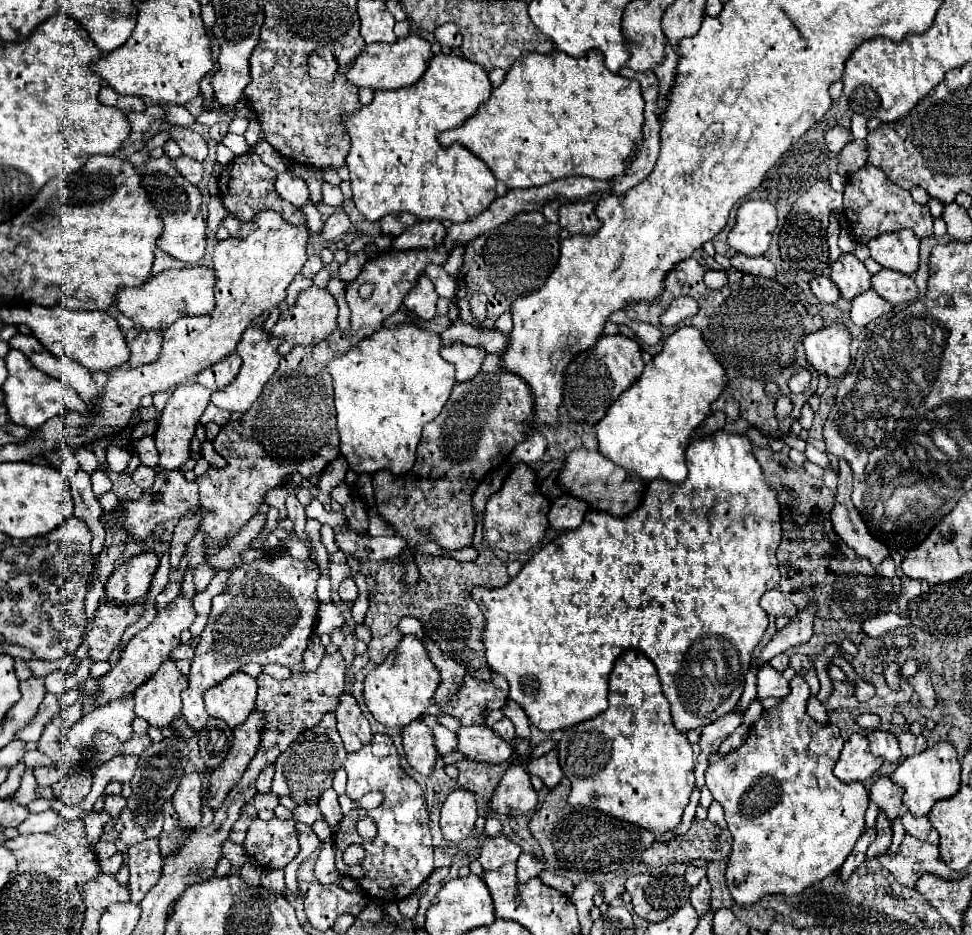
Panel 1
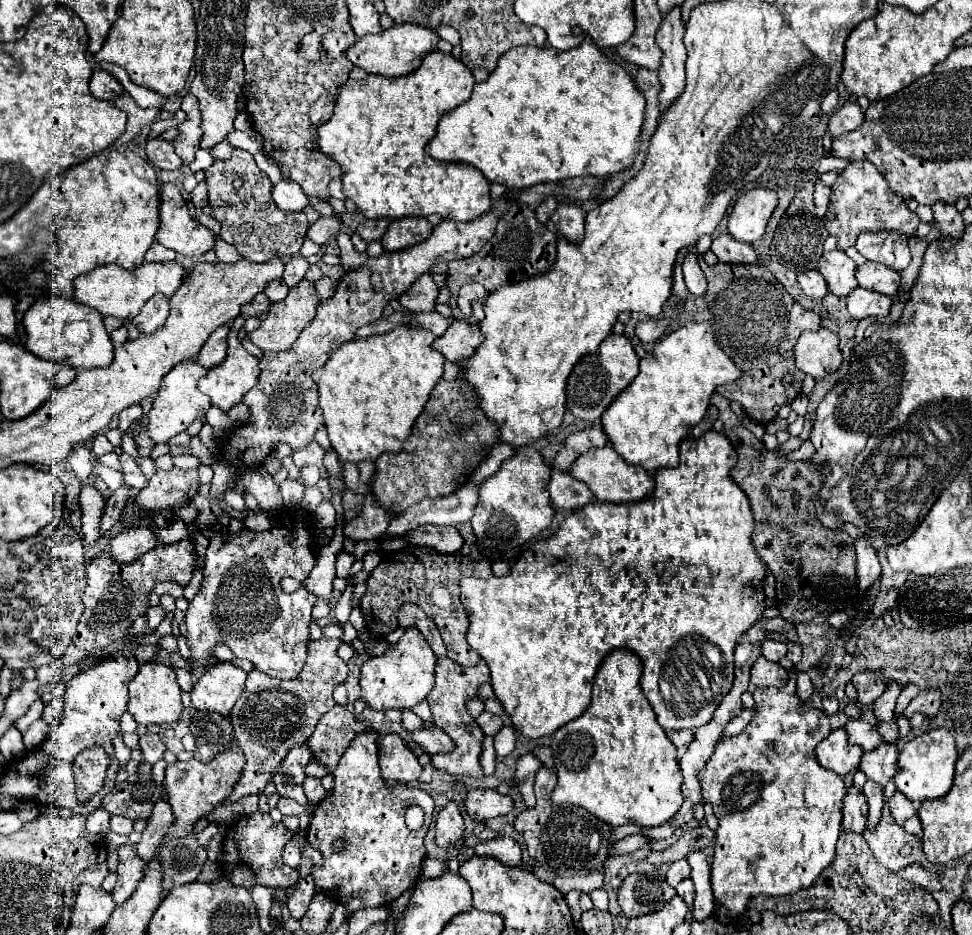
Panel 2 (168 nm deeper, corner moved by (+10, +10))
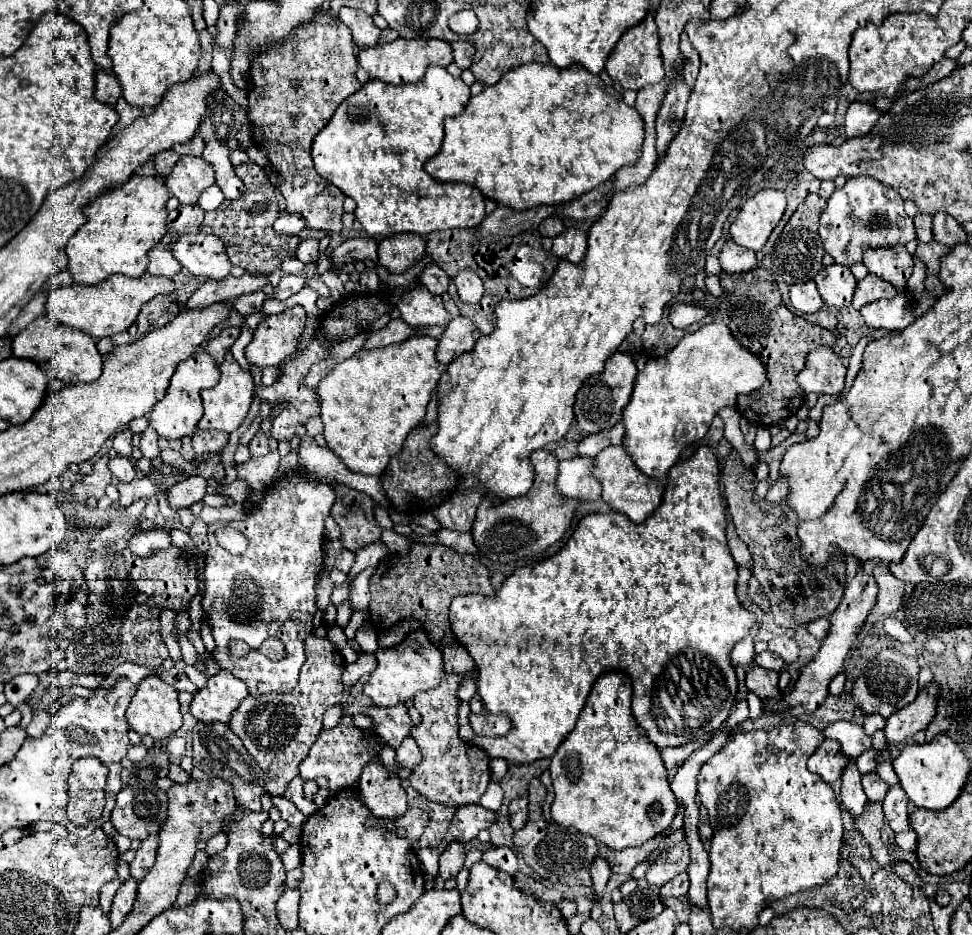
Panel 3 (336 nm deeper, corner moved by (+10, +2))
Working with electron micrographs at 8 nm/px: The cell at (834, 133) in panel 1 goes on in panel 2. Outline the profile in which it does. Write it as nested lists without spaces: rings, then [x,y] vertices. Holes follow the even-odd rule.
[[[846,102],[846,104],[844,104],[840,110],[836,110],[834,116],[830,118],[828,132],[830,132],[832,136],[846,134],[846,132],[856,130],[862,122],[864,122],[864,112],[862,112],[862,108],[858,106],[858,102]]]

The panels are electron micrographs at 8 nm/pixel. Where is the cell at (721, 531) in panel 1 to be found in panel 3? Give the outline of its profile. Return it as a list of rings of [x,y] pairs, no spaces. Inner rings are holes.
[[[700,446],[698,452],[688,458],[680,460],[670,468],[668,472],[668,482],[664,490],[664,498],[658,510],[642,522],[634,524],[628,516],[618,514],[618,512],[604,512],[604,514],[588,514],[586,518],[580,520],[578,528],[574,530],[572,538],[566,542],[566,546],[552,558],[536,562],[532,565],[516,568],[510,578],[504,580],[500,590],[494,592],[494,596],[482,596],[482,594],[466,594],[458,596],[450,604],[450,624],[456,640],[470,652],[478,666],[478,694],[486,706],[488,712],[492,714],[506,714],[512,722],[512,728],[506,736],[502,737],[479,737],[474,736],[474,744],[480,746],[490,758],[506,758],[508,762],[516,764],[528,764],[532,760],[540,758],[550,758],[554,756],[558,744],[572,732],[576,726],[576,720],[586,704],[588,692],[594,684],[594,680],[602,672],[610,670],[620,670],[632,678],[634,686],[634,698],[632,698],[632,714],[636,716],[638,724],[646,730],[648,738],[662,750],[666,746],[682,746],[688,744],[704,734],[716,732],[722,722],[728,718],[730,708],[736,700],[736,672],[730,664],[730,652],[736,642],[740,642],[744,636],[750,634],[750,628],[756,624],[756,614],[746,610],[736,592],[736,578],[738,578],[738,566],[728,550],[726,544],[726,524],[728,524],[728,512],[726,512],[726,500],[720,490],[720,466],[714,456],[714,452],[708,446]]]

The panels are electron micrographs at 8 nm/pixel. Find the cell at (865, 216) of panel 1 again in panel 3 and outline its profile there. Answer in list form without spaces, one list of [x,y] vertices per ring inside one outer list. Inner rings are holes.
[[[870,176],[848,178],[844,188],[834,190],[820,216],[818,232],[826,254],[830,254],[834,262],[842,266],[852,266],[860,262],[866,248],[906,244],[916,238],[914,224],[906,216],[904,202],[898,192],[894,192],[894,188],[878,184],[878,180],[870,180]]]

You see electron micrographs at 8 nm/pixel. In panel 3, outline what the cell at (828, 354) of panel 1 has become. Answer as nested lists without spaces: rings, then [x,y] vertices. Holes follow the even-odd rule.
[[[816,348],[806,356],[806,368],[796,376],[800,388],[808,394],[840,394],[844,390],[846,366],[832,348]]]

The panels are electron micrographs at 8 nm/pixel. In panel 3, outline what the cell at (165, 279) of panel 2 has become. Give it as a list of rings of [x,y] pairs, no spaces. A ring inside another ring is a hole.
[[[114,274],[94,286],[70,284],[54,290],[52,296],[48,298],[48,314],[60,324],[84,330],[94,338],[104,338],[116,332],[126,332],[134,324],[142,304],[146,304],[158,294],[172,294],[172,292],[174,292],[174,282],[166,278],[158,278],[150,274],[144,274],[140,278],[128,278],[122,274]]]

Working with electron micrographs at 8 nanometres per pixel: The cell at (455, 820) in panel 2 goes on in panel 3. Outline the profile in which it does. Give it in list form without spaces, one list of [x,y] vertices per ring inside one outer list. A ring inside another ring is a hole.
[[[456,840],[450,842],[440,856],[440,876],[444,880],[454,878],[464,864],[464,856],[466,856],[466,850],[464,850],[462,842],[456,842]]]

